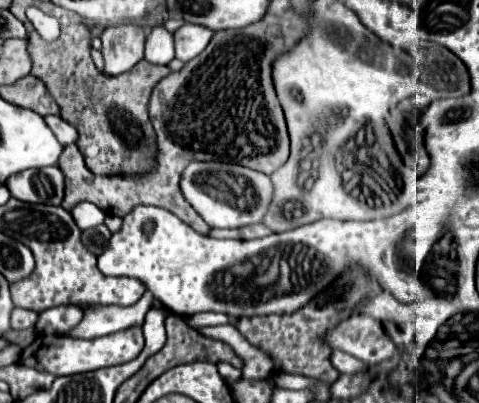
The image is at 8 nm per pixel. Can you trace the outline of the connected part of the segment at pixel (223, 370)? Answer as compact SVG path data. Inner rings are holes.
M218 362L218 372L220 372L220 376L222 376L228 384L236 384L236 382L242 378L242 370L234 368L234 366L228 364L228 362Z

